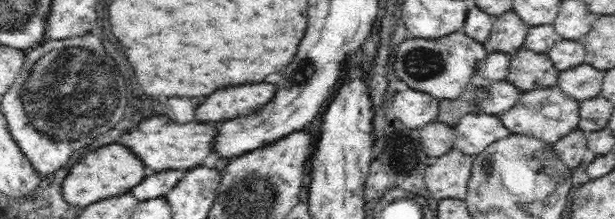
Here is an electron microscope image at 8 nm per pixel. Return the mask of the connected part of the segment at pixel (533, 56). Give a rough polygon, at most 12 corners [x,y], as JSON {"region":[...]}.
{"region":[[547,52],[509,54],[507,80],[523,92],[557,84]]}

